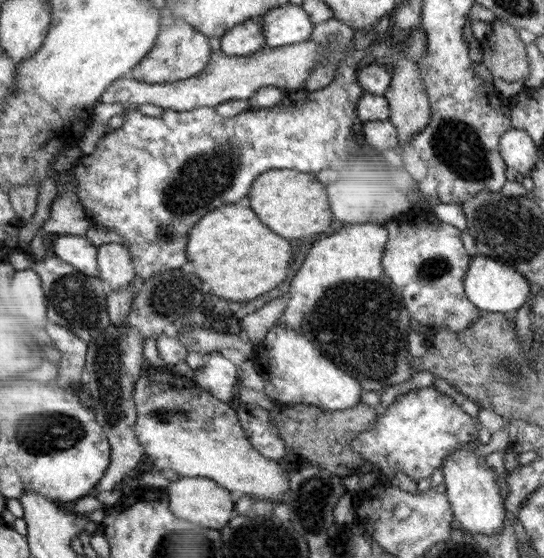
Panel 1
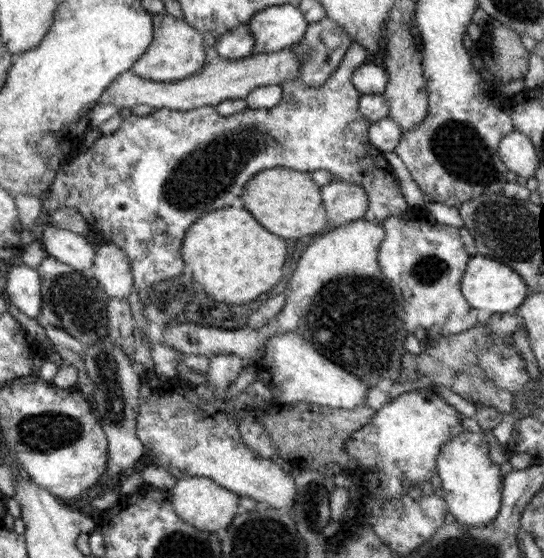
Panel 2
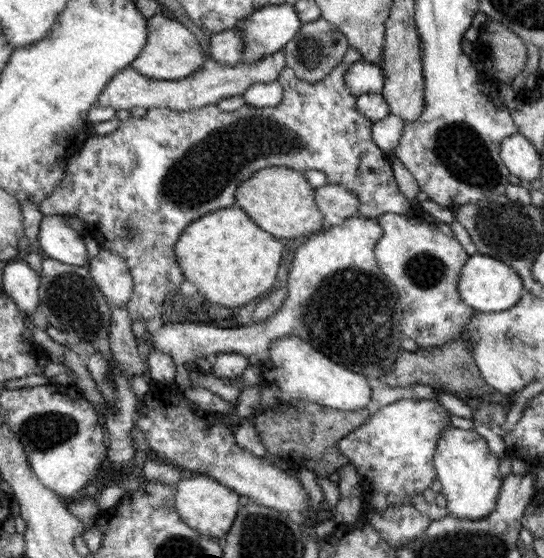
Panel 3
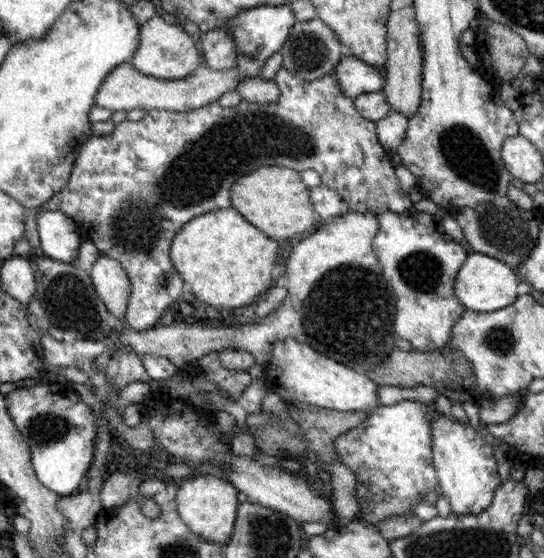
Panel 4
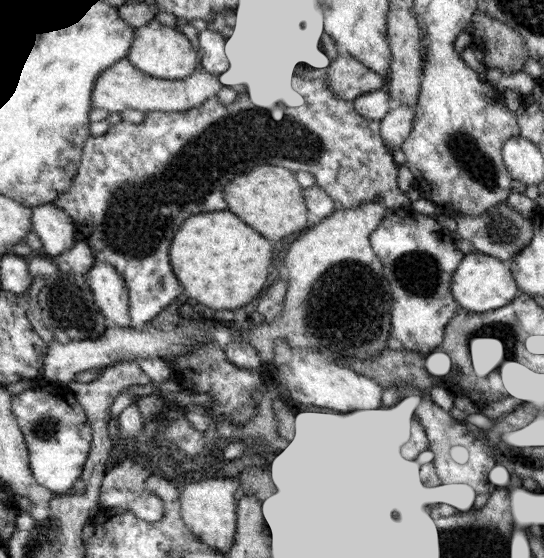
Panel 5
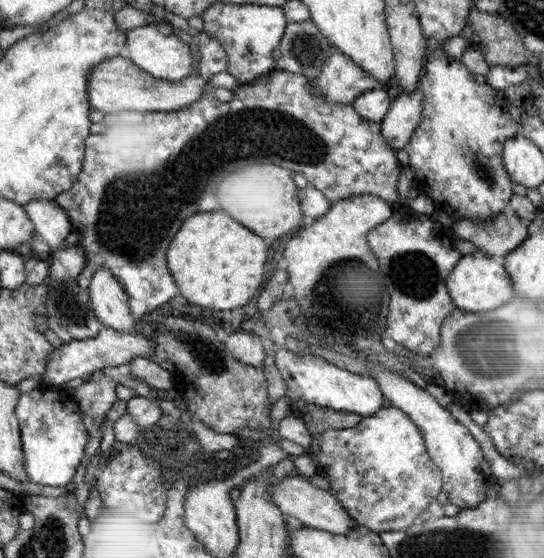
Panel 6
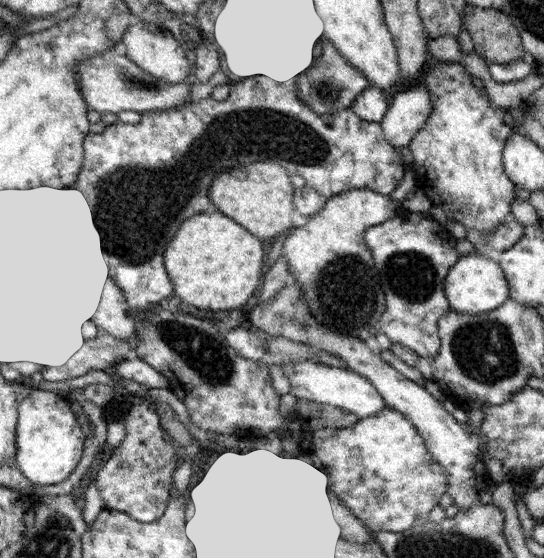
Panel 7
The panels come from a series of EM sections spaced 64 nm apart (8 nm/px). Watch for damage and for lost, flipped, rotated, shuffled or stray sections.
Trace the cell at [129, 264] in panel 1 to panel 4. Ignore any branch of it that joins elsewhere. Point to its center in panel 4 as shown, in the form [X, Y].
[109, 277]

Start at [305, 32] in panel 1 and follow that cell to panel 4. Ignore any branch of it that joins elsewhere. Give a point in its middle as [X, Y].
[260, 33]

